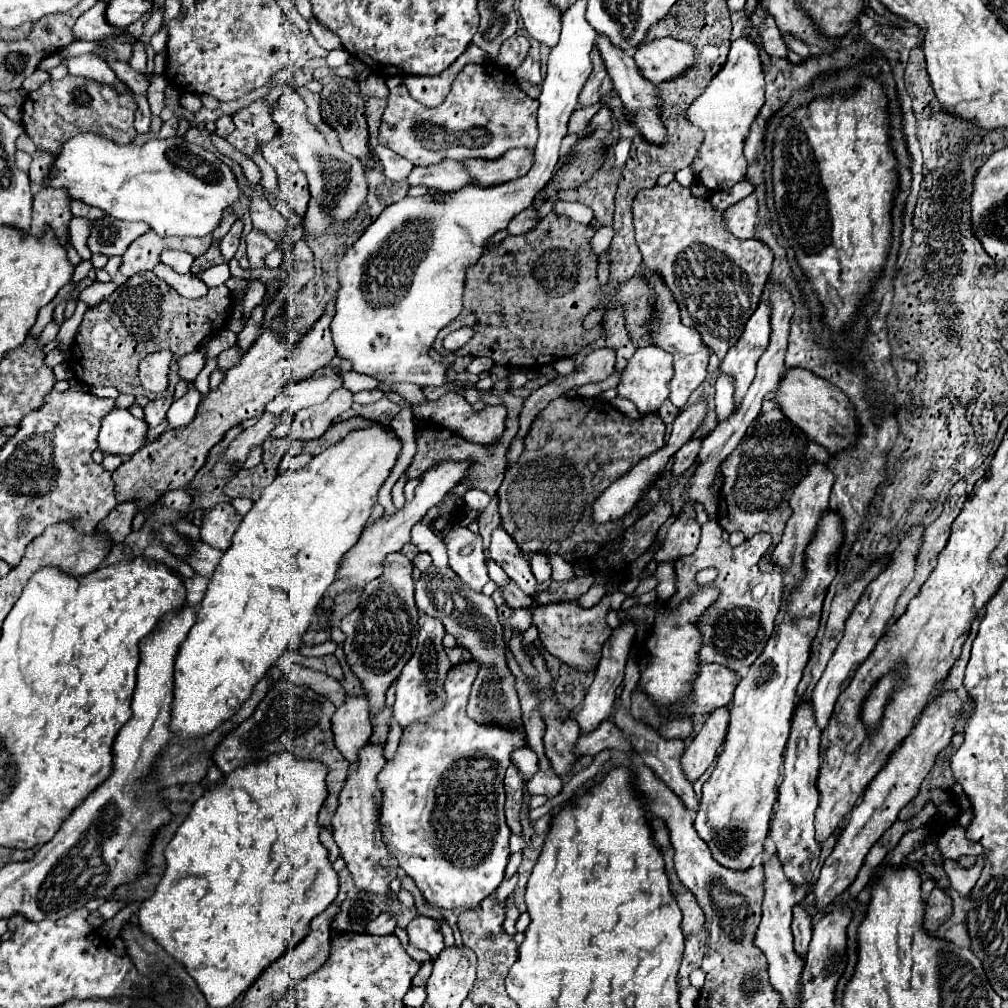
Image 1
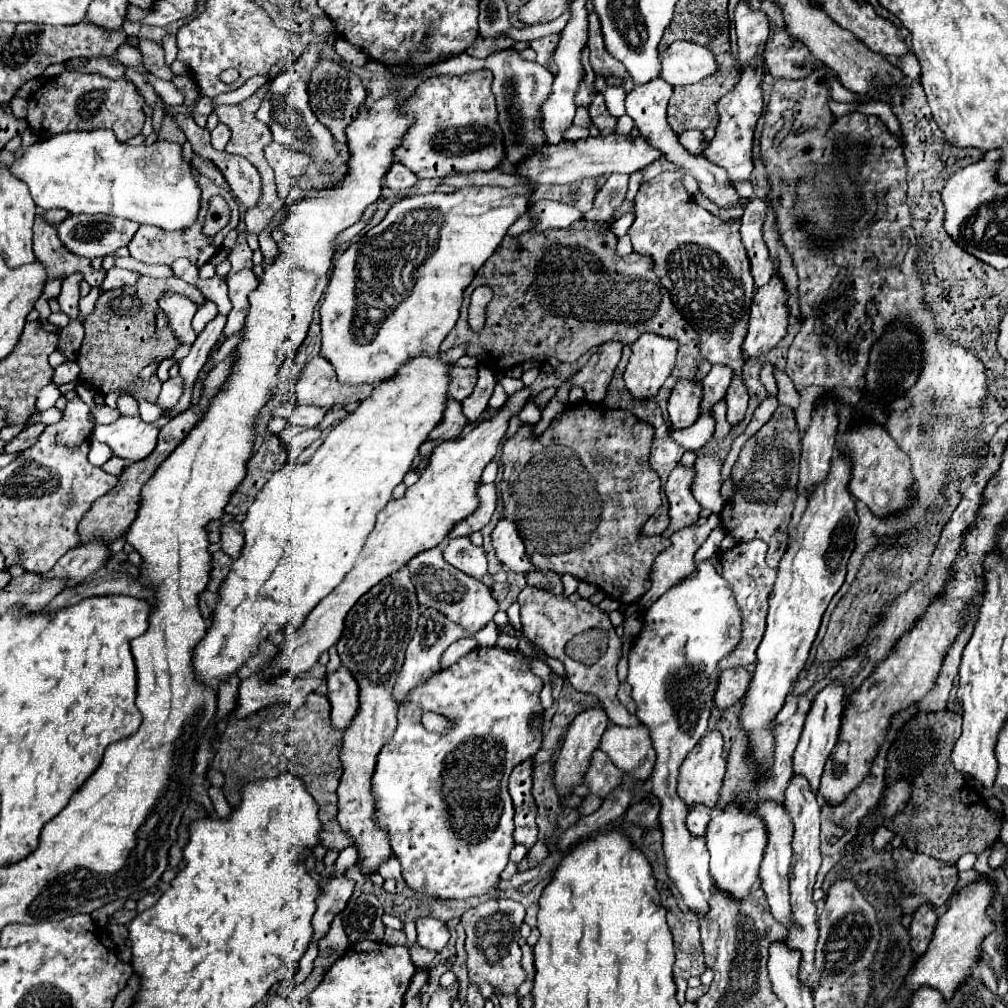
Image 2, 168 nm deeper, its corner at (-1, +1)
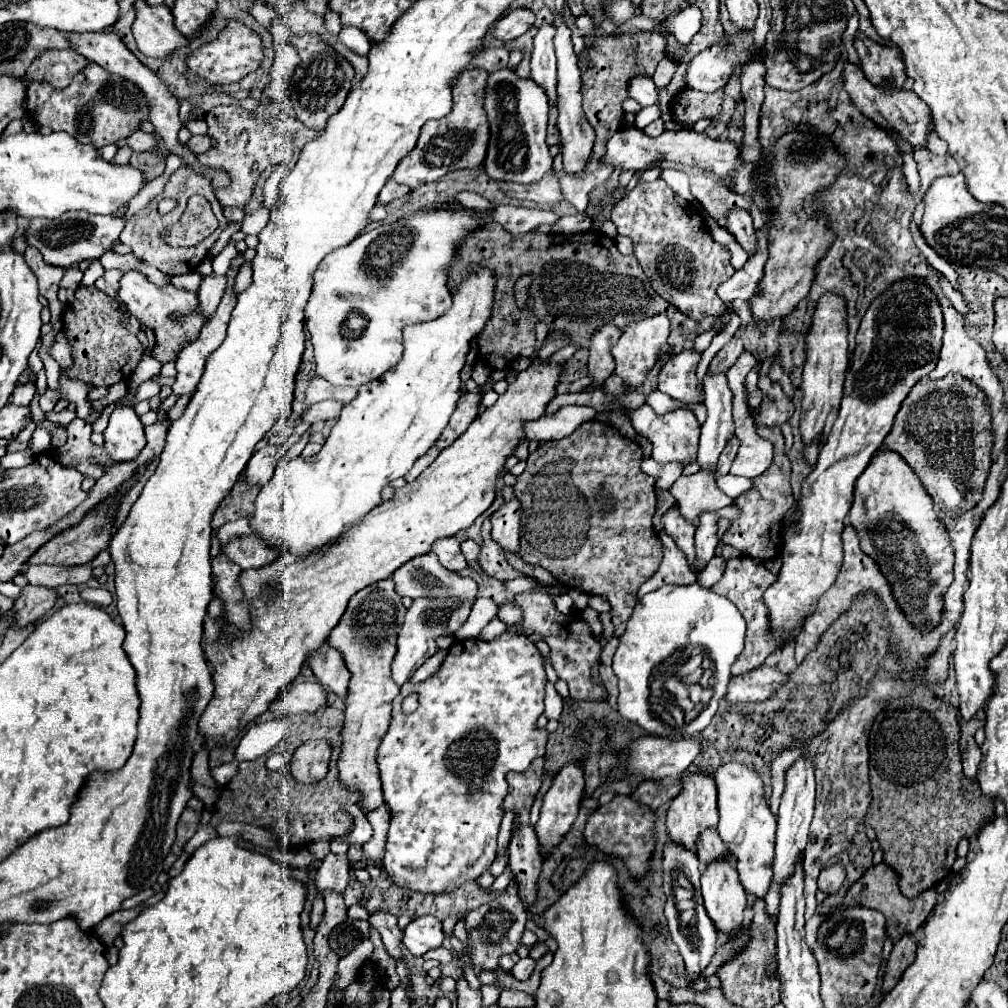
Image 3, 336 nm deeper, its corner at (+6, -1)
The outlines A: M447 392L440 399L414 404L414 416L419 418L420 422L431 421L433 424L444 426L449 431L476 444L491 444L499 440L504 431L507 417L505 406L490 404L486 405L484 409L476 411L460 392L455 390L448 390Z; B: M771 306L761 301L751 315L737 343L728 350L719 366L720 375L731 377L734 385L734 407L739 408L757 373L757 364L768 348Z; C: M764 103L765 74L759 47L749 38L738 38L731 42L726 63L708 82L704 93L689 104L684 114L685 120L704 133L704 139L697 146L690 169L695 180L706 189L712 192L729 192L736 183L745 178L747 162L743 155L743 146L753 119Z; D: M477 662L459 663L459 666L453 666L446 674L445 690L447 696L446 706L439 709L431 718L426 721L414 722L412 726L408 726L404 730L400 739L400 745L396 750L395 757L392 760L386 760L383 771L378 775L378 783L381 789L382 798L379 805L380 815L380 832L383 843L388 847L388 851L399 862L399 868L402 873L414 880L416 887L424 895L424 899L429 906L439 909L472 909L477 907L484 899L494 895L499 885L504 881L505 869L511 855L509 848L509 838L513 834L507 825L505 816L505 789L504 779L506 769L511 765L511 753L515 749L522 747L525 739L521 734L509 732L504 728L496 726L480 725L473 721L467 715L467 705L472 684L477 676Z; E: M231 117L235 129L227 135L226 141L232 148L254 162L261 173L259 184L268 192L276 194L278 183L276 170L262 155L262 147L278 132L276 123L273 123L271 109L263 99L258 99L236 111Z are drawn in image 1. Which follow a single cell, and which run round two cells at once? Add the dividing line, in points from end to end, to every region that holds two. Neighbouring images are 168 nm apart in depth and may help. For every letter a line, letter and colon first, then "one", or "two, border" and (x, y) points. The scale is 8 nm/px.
A: one
B: one
C: one
D: one
E: one

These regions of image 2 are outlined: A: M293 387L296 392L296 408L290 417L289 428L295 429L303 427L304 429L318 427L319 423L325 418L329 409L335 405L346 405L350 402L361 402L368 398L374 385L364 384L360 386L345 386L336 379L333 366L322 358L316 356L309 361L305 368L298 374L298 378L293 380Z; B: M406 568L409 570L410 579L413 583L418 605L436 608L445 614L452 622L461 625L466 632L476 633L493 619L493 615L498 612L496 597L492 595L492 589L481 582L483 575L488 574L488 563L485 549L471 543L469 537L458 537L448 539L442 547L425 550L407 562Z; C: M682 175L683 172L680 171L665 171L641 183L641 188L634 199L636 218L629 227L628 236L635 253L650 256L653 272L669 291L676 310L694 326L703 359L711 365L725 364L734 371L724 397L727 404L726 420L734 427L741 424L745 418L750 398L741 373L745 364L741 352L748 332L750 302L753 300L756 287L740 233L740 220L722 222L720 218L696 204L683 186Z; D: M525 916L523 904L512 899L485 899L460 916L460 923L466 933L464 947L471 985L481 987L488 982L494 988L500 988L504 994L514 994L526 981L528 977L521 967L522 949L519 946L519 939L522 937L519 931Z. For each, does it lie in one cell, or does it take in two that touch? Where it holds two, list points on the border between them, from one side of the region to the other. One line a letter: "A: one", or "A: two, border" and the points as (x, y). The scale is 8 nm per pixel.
A: two, border (297, 405), (314, 404), (328, 409)
B: two, border (441, 548), (442, 557), (450, 565), (479, 579)
C: one
D: one

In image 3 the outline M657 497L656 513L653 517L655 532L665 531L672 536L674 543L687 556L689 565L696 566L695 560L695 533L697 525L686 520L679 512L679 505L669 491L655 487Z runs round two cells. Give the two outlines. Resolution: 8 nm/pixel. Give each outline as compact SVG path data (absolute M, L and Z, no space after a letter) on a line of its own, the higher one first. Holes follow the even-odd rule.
M655 487L655 494L657 497L657 508L656 513L653 517L653 527L655 532L663 532L663 524L661 518L664 512L676 505L676 500L669 494L669 491L662 488Z
M677 503L668 509L667 512L664 512L661 523L663 524L663 531L672 536L674 543L682 550L683 555L687 556L689 565L696 566L695 533L697 525L682 516Z

